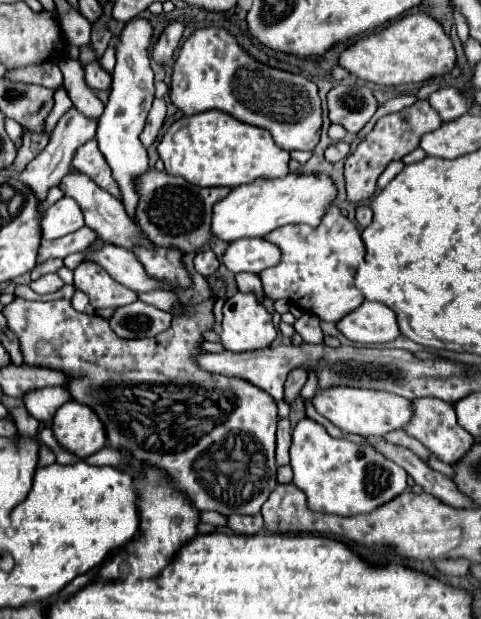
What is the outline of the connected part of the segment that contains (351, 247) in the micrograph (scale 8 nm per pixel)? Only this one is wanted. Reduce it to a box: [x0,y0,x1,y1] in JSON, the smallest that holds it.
[260,204,366,322]

